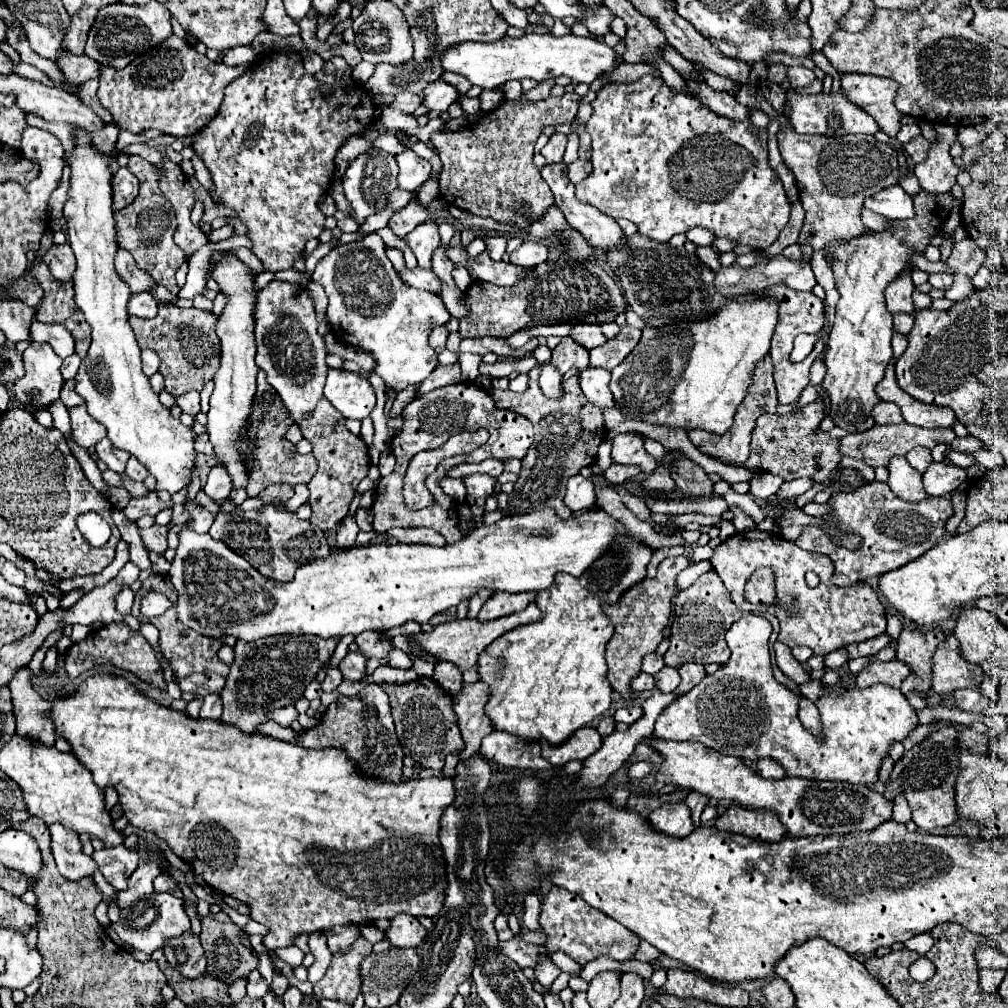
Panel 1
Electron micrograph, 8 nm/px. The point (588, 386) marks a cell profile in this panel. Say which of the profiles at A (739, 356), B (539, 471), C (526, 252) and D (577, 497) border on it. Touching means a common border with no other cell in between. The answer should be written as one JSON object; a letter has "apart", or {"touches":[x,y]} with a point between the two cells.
{"A":{"touches":[610,389]},"B":{"touches":[586,397]},"C":"apart","D":"apart"}

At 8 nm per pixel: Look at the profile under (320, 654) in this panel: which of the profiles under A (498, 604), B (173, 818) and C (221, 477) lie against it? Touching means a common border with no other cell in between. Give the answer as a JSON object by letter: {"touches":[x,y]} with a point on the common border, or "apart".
{"A":"apart","B":{"touches":[236,726]},"C":"apart"}

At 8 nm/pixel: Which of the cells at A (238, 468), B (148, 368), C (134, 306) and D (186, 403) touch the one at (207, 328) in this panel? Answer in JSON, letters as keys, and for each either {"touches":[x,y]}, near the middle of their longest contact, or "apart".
{"A":{"touches":[220,348]},"B":{"touches":[155,353]},"C":{"touches":[147,318]},"D":{"touches":[188,391]}}

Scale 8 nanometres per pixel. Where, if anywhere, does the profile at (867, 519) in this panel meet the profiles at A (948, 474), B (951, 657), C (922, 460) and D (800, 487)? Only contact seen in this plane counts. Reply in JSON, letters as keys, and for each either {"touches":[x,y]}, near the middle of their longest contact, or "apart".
{"A":{"touches":[940,495]},"B":"apart","C":"apart","D":"apart"}

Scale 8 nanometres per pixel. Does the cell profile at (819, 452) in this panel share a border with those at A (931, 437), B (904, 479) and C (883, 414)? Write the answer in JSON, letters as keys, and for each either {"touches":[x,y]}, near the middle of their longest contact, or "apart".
{"A":{"touches":[837,449]},"B":"apart","C":"apart"}

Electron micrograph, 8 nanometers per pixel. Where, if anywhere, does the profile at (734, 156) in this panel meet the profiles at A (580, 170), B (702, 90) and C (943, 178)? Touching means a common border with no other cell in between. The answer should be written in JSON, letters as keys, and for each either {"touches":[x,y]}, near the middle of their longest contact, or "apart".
{"A":{"touches":[588,175]},"B":{"touches":[722,115]},"C":"apart"}

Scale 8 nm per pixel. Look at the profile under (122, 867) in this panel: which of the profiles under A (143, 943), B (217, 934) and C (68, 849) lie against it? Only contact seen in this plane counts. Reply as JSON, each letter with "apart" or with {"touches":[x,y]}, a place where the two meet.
{"A":"apart","B":"apart","C":{"touches":[94,861]}}

